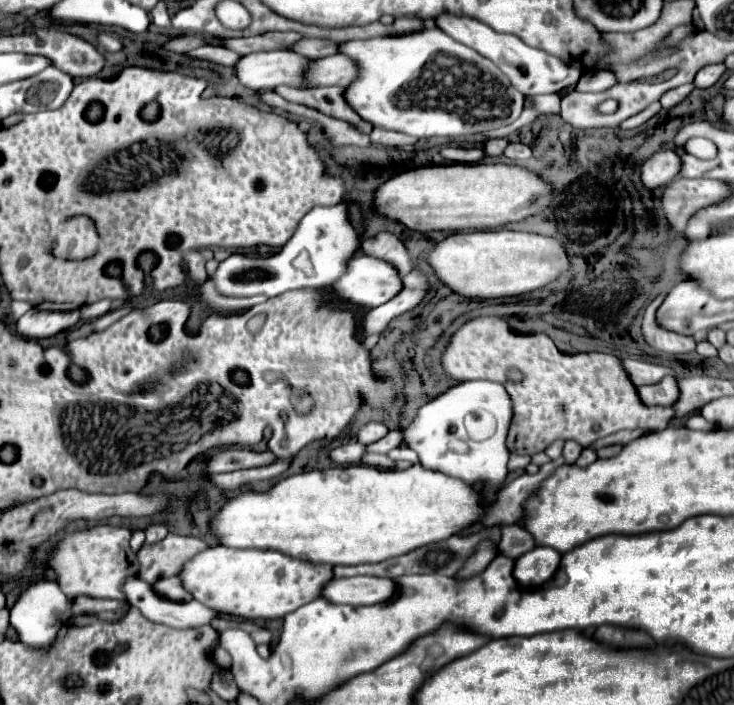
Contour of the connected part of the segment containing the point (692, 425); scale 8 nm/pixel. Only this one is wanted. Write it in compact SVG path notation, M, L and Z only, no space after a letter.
M691 415L687 419L687 427L689 429L699 429L699 431L711 431L711 429L715 429L715 425L709 423L709 421L705 421L701 415Z

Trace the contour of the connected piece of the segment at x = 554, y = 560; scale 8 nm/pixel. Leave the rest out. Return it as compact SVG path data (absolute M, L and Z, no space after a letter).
M535 547L533 551L521 555L515 561L515 567L513 567L515 581L521 587L539 587L555 575L559 561L561 561L561 555L555 549Z

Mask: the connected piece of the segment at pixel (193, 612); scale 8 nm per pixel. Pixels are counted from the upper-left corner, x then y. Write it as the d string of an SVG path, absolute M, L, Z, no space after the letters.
M129 577L123 587L127 601L137 607L147 619L155 623L163 623L175 629L187 629L187 627L199 627L211 623L217 613L209 607L205 607L199 601L189 603L177 603L171 599L165 599L153 591L153 587L139 577Z

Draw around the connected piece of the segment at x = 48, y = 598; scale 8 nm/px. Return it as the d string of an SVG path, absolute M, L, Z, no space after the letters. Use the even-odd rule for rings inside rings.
M37 581L33 583L13 605L11 609L11 627L17 631L19 641L23 641L31 649L49 649L53 647L61 625L73 615L73 599L67 603L67 595L63 595L61 587L55 581ZM63 611L67 611L67 619L63 619Z

